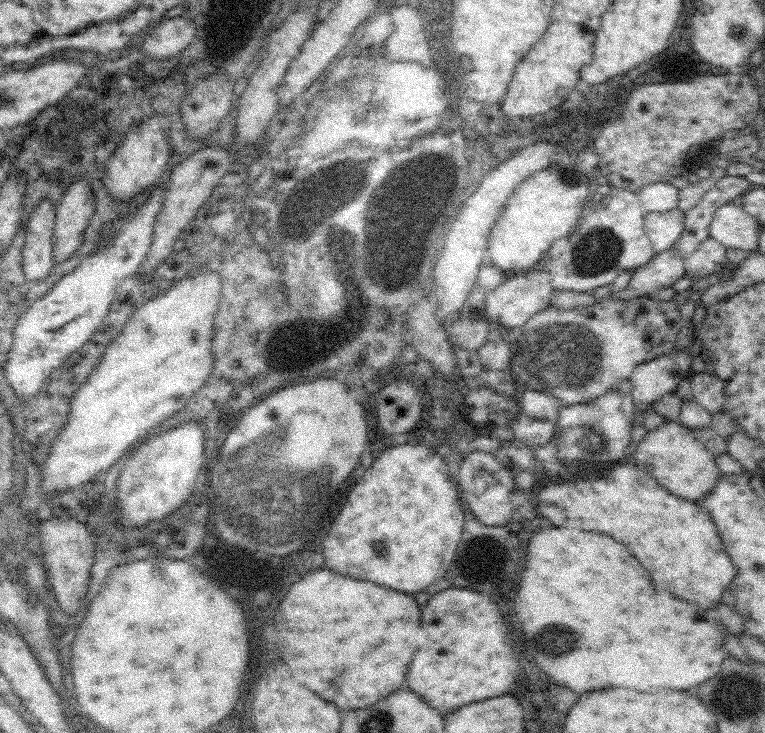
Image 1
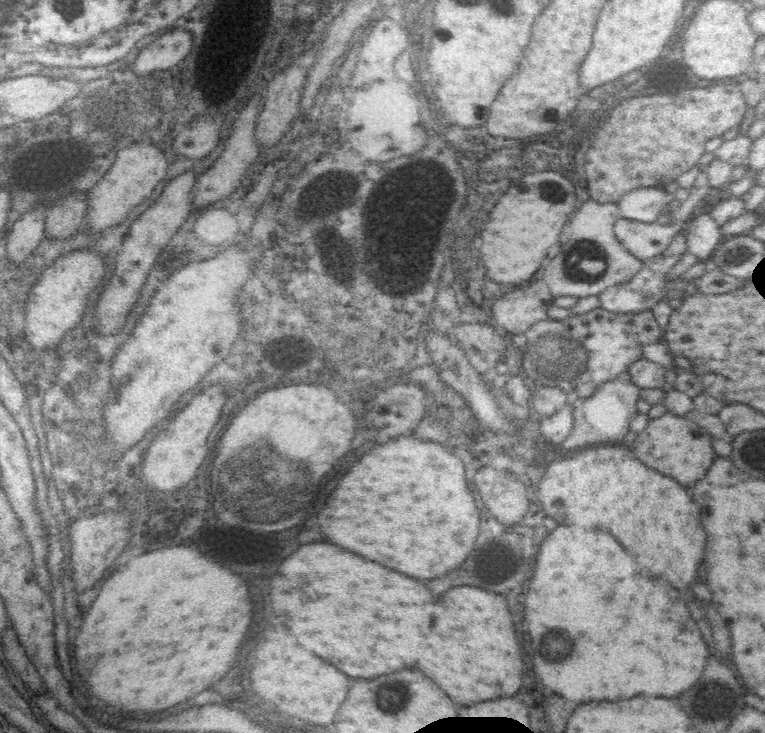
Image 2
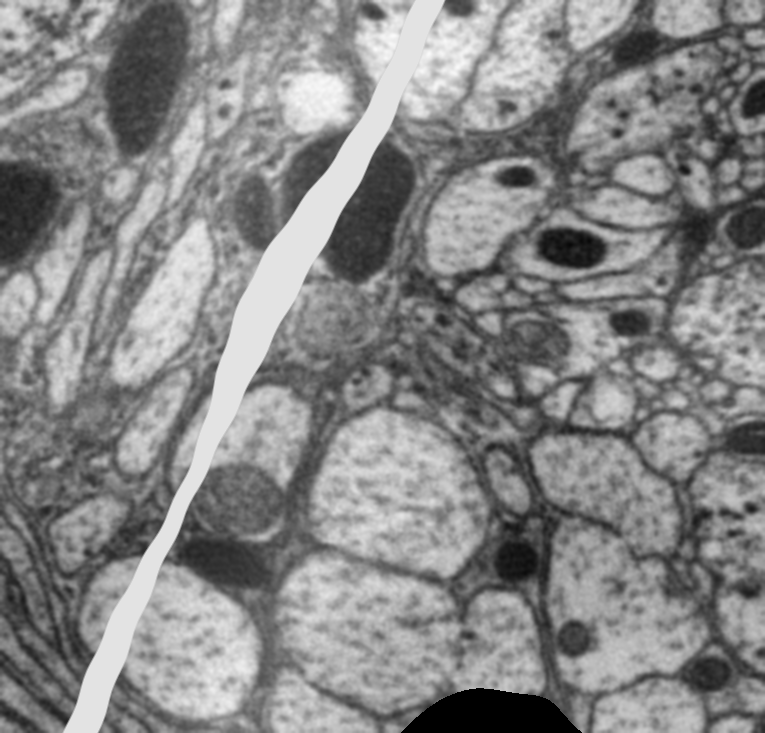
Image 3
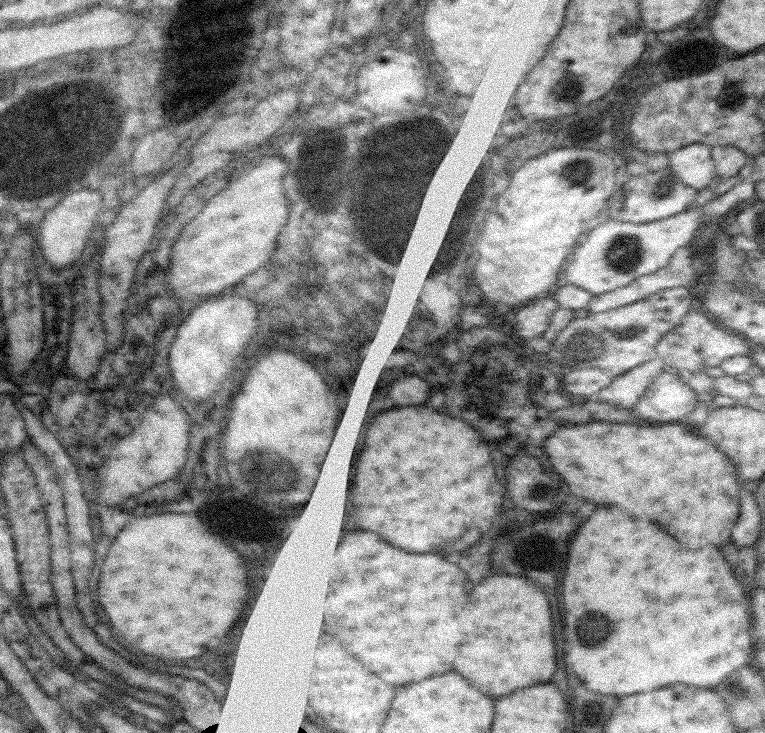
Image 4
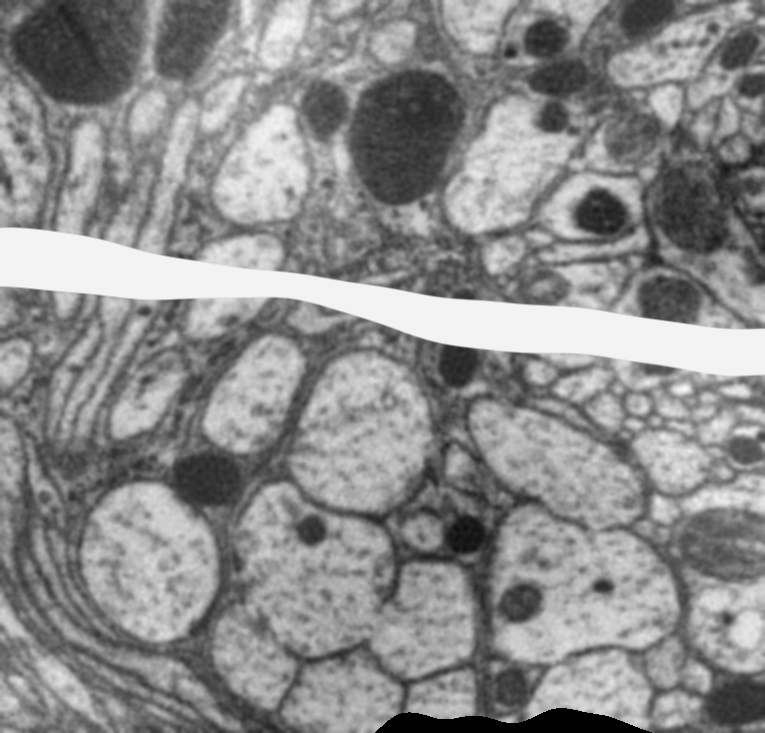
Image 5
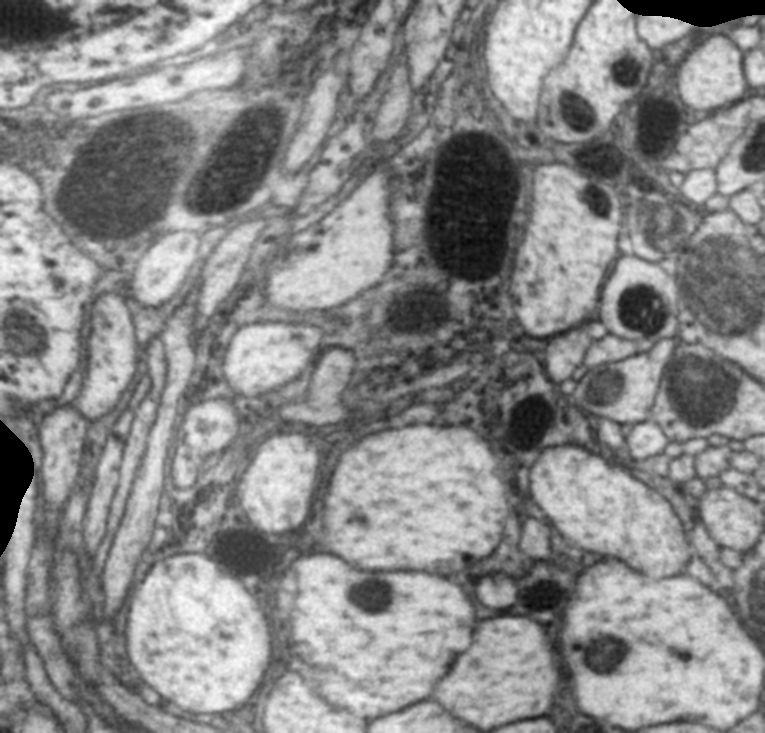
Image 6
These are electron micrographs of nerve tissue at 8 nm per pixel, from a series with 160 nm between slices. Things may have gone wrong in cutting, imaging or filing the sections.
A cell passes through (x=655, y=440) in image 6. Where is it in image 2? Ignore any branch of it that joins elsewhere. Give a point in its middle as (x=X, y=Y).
(x=558, y=428)

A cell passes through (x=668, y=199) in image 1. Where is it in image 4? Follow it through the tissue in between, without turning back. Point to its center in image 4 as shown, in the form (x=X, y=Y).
(x=694, y=163)

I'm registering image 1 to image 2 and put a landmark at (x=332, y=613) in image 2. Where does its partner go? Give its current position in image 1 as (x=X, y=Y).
(x=329, y=643)

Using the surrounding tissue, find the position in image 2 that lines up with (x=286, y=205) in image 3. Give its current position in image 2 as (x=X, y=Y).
(x=360, y=232)

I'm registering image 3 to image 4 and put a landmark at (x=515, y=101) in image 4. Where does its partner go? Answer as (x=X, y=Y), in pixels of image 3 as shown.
(x=446, y=117)

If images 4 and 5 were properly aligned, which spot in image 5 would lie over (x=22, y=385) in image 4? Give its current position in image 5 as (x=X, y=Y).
(x=8, y=366)

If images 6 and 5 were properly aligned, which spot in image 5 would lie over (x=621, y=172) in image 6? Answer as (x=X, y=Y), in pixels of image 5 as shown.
(x=589, y=88)

